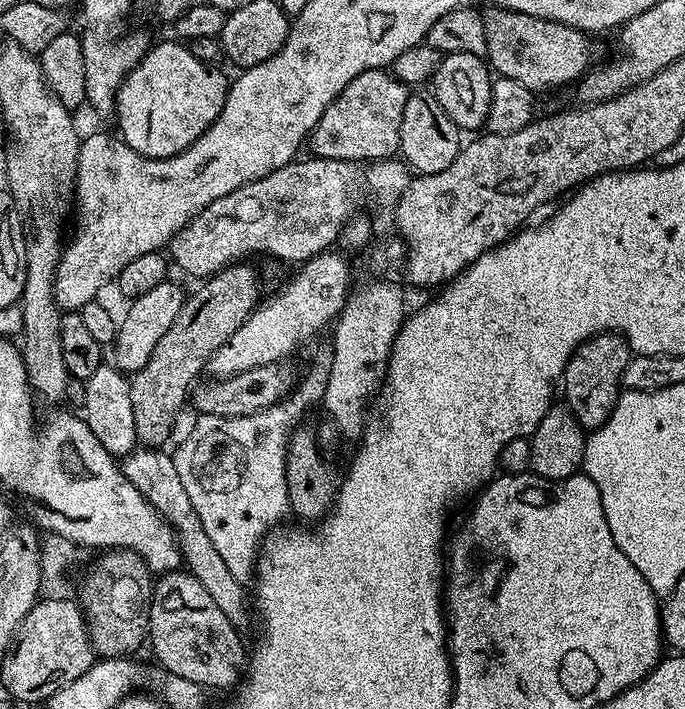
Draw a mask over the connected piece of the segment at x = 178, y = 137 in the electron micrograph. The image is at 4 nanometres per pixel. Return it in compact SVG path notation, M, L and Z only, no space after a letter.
M168 40L165 44L153 43L141 60L128 72L128 77L116 92L114 117L120 123L119 135L138 154L150 158L170 158L186 150L218 118L226 102L229 77L224 77L219 67L203 64L194 58L191 47Z

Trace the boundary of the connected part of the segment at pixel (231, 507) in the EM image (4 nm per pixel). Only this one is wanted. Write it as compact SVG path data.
M326 342L324 346L316 347L310 362L304 379L299 379L294 391L279 403L254 414L240 415L238 418L199 415L186 438L172 452L176 471L208 539L224 559L235 580L243 585L253 579L255 561L263 538L282 522L280 520L286 514L289 515L291 504L285 476L288 440L307 412L314 406L319 407L324 401L331 367L334 364L332 344Z

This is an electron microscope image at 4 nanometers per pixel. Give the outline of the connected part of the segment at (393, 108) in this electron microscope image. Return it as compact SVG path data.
M371 68L358 74L358 78L351 80L346 90L342 90L342 94L338 94L338 98L334 98L330 106L326 106L326 114L322 114L318 126L314 126L310 137L311 155L321 156L327 160L347 160L349 162L361 162L360 160L375 162L395 157L400 150L402 110L406 110L409 91L409 85L392 75L391 71Z

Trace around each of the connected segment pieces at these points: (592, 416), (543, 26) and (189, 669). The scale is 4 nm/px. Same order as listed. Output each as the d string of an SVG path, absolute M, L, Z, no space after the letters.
M603 332L600 336L592 336L572 353L562 377L563 399L581 428L595 430L608 421L622 391L624 371L633 355L627 340L618 332Z
M489 7L486 12L487 63L497 77L514 78L533 90L575 85L593 63L588 53L589 37L578 28L562 22L543 20L525 12L509 12L506 8Z
M166 572L155 581L147 605L147 639L152 642L155 663L165 672L178 674L178 678L186 678L205 690L235 689L246 668L246 648L244 652L239 635L236 625L222 614L206 586L191 572Z

